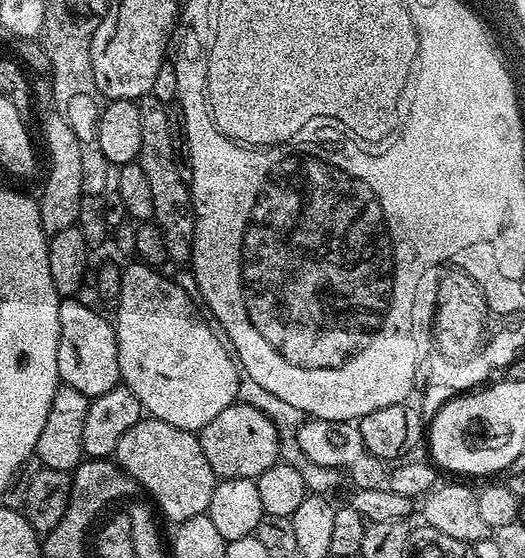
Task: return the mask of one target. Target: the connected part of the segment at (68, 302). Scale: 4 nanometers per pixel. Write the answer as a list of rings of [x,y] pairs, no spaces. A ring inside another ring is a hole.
[[[66,299],[60,307],[60,343],[58,344],[58,375],[61,384],[76,387],[85,397],[91,399],[119,388],[121,377],[124,377],[124,362],[120,356],[118,334],[115,326],[106,317],[101,317],[94,309],[81,305],[81,300]]]

